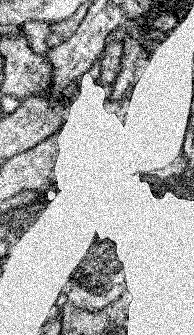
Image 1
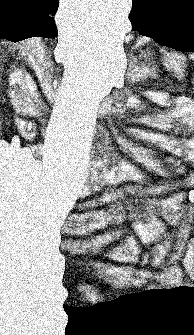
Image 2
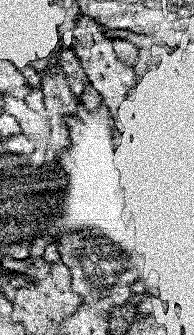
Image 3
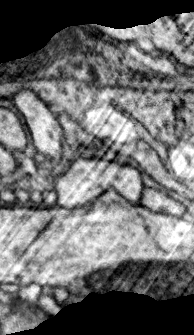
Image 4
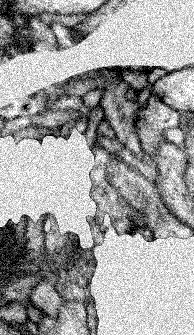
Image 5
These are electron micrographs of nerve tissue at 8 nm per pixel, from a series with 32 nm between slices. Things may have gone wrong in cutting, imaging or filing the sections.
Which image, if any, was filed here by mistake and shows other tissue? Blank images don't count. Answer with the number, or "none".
4

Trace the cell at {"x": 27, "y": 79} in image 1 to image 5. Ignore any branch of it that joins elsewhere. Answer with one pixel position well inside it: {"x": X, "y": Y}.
{"x": 155, "y": 117}

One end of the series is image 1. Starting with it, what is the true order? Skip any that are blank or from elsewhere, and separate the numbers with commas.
1, 3, 2, 5

